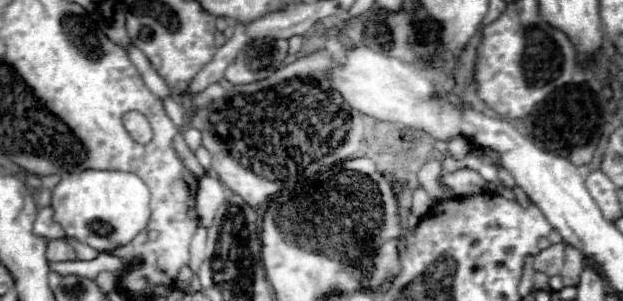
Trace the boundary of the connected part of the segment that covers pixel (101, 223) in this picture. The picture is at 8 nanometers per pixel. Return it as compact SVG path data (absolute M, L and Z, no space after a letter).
M79 171L63 177L51 193L53 219L63 227L67 237L75 237L97 251L113 251L129 243L147 227L149 189L135 175L125 171Z

